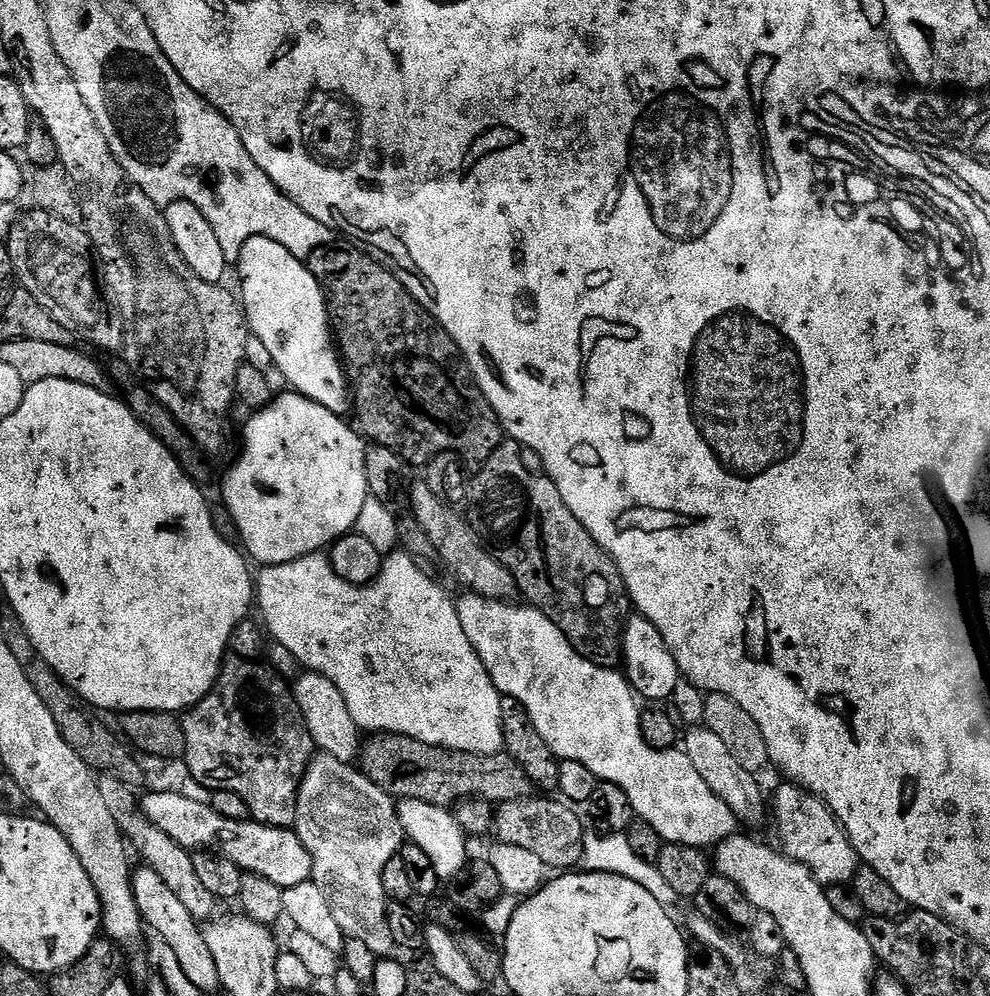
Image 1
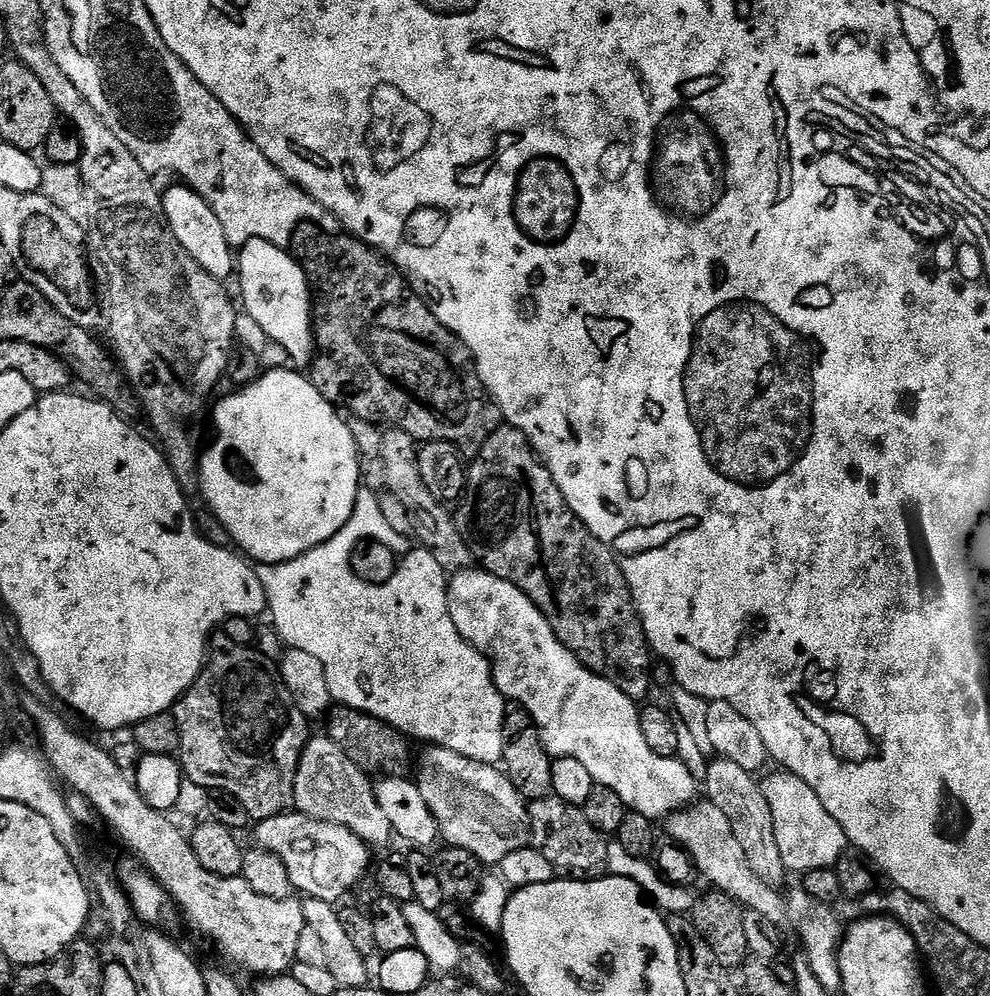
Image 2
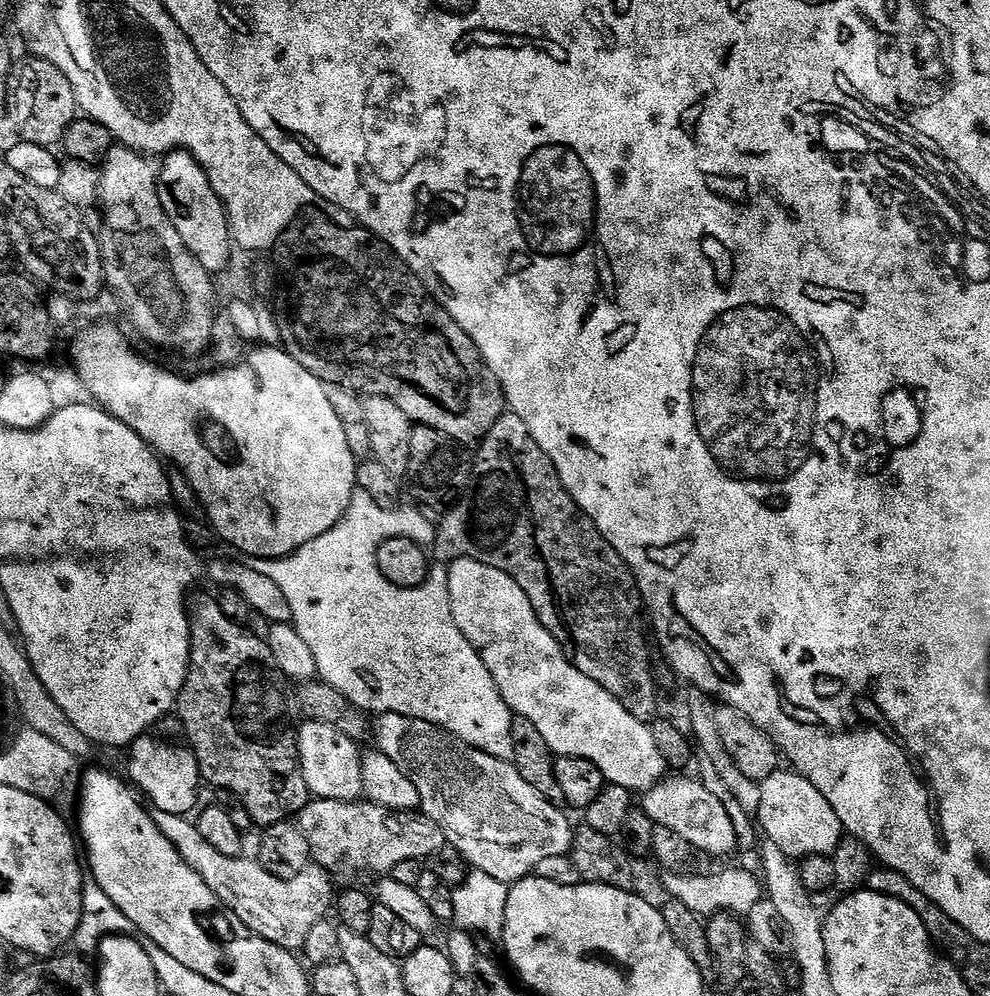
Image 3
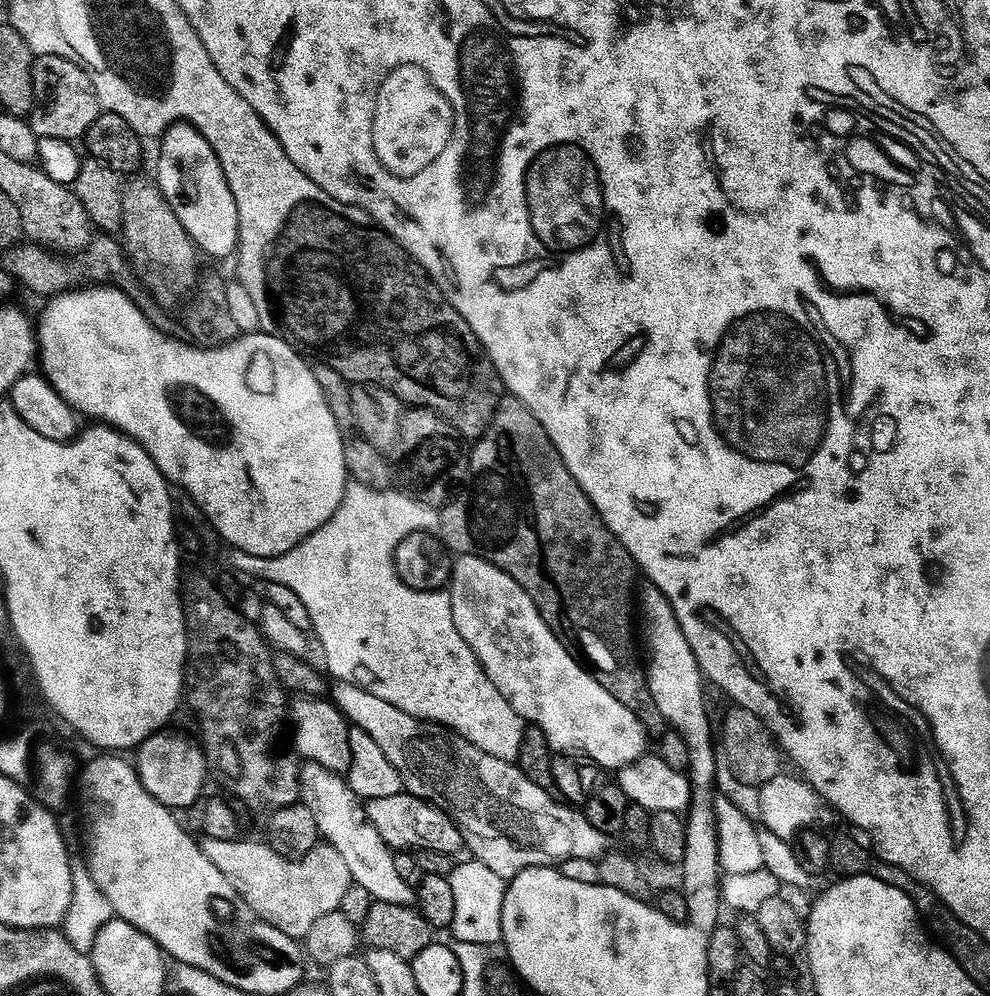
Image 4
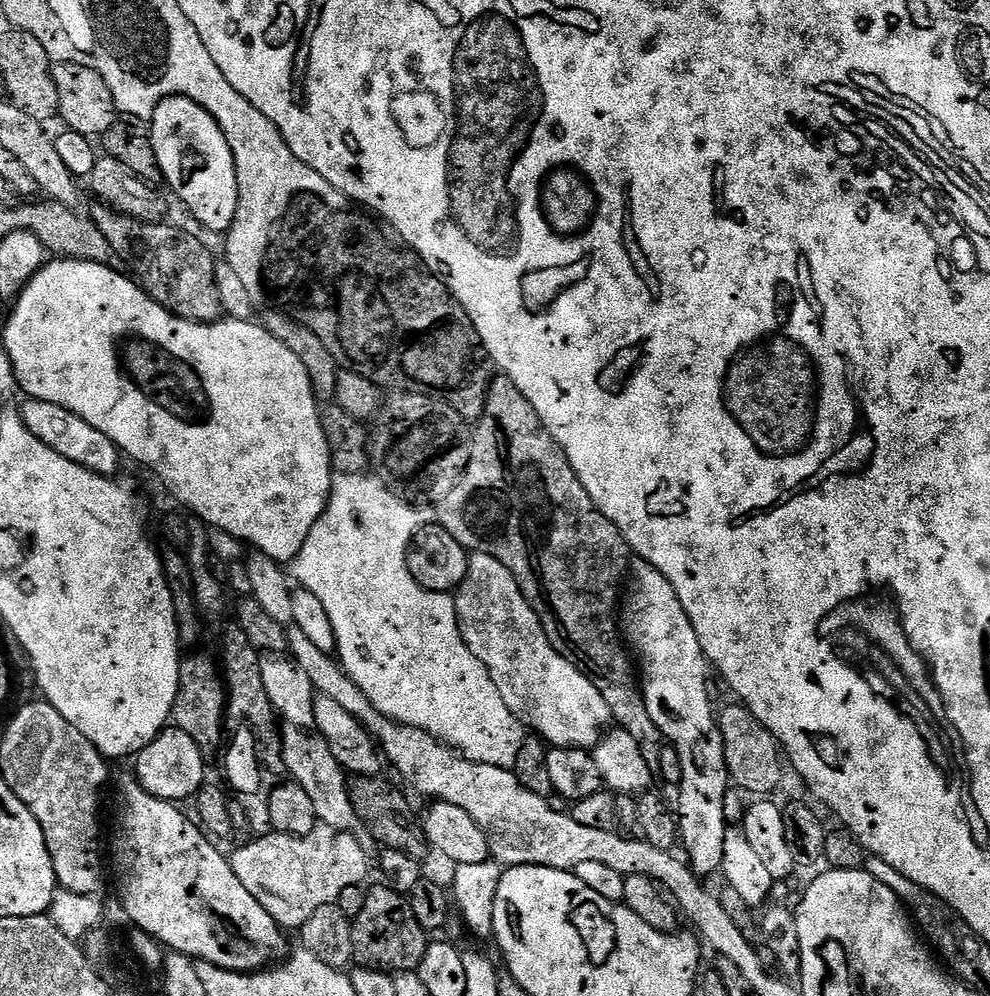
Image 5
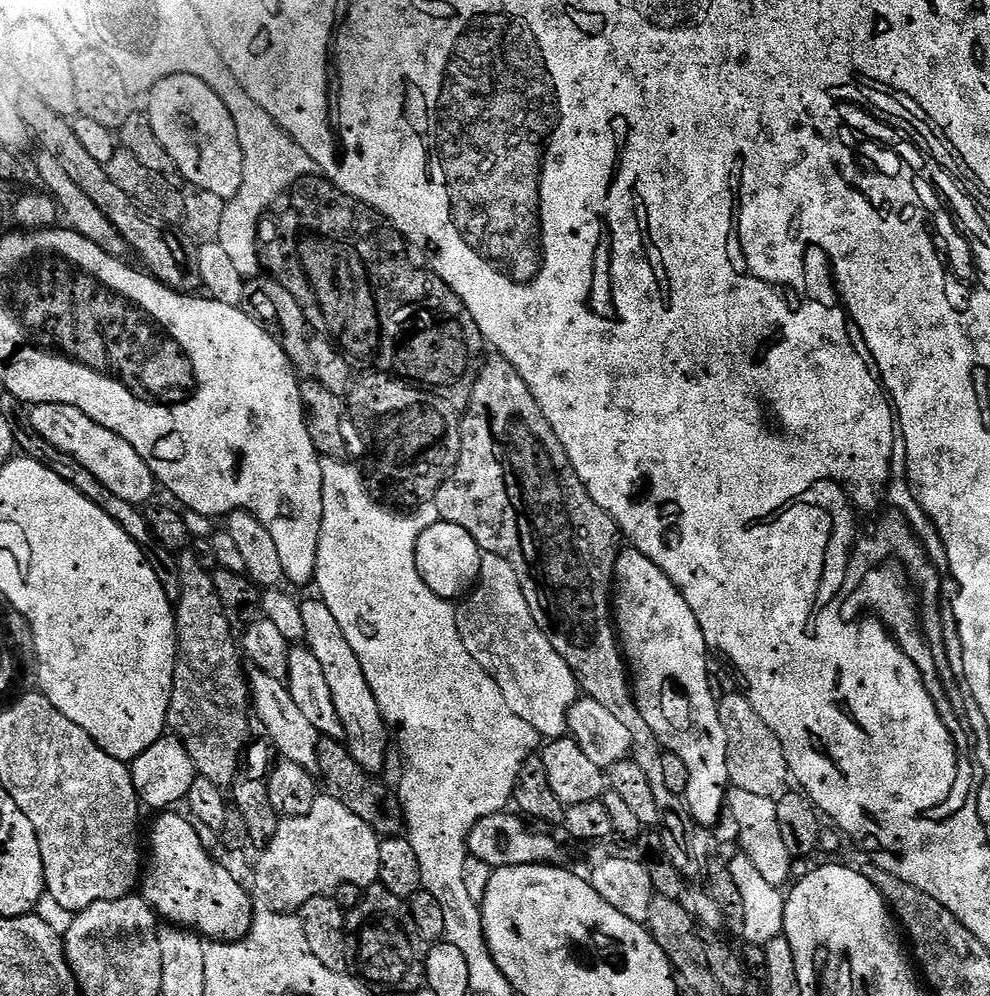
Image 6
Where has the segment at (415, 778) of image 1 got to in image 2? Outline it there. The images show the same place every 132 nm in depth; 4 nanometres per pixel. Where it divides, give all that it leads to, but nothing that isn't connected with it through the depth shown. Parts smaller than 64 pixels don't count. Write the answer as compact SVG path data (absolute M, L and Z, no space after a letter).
M336 706L327 713L328 728L326 734L359 766L367 772L369 777L383 778L385 776L407 777L414 768L413 745L409 737L398 731L393 724L374 718L362 710L354 710L343 706Z

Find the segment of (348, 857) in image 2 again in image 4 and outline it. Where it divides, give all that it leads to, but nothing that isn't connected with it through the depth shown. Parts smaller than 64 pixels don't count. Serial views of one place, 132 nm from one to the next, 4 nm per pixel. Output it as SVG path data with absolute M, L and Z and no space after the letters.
M407 792L394 794L394 798L378 798L366 804L368 823L374 825L378 834L393 850L419 850L437 852L443 856L455 857L456 852L465 851L460 825L456 824L442 809L436 808L426 800L410 796Z

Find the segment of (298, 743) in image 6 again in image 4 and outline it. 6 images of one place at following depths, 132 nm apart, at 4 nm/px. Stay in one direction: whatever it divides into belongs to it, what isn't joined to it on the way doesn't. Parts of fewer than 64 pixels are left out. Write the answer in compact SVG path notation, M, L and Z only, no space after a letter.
M305 763L300 768L300 798L314 814L321 837L346 861L353 884L363 886L378 904L412 906L416 904L416 888L402 882L394 866L394 852L368 823L368 814L360 797L350 790L347 779L339 772L331 772L321 764Z

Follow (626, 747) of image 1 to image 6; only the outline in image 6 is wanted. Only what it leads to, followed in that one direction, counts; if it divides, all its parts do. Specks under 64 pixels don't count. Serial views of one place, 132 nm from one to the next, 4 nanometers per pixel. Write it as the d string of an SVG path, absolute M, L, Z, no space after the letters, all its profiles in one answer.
M489 552L481 555L480 579L459 605L456 621L458 634L462 634L470 658L498 682L506 706L510 706L522 722L534 726L541 738L565 735L568 711L578 699L576 676L570 666L566 666L562 654L550 646L546 634L538 630L522 582L518 582L518 574L514 574L514 566L510 566L506 558L498 558Z

